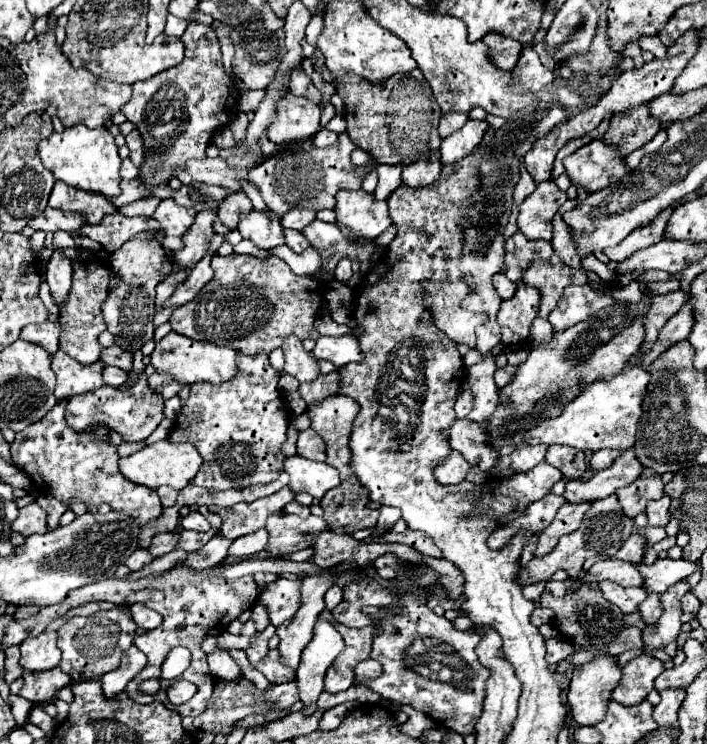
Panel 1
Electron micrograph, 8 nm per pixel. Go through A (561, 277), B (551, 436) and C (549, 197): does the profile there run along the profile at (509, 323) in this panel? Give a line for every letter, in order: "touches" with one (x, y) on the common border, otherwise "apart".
A: touches (537, 291)
B: apart
C: apart

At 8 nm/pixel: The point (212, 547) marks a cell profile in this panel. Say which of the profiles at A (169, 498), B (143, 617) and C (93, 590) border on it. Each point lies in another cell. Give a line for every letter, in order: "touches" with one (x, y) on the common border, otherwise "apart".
A: apart
B: apart
C: touches (193, 568)

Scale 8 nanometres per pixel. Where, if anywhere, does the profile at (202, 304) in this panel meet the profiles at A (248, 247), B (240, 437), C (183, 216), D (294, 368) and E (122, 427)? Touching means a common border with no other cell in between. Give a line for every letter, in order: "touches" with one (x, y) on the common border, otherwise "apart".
A: touches (252, 255)
B: touches (254, 355)
C: apart
D: touches (288, 335)
E: apart

